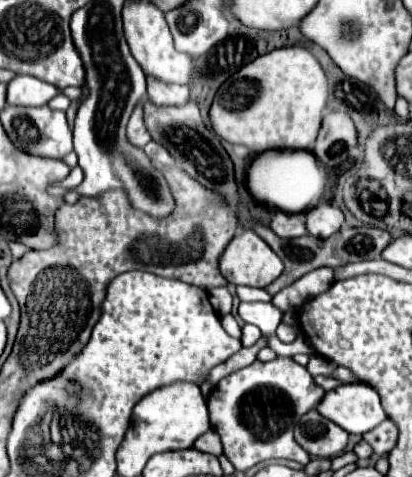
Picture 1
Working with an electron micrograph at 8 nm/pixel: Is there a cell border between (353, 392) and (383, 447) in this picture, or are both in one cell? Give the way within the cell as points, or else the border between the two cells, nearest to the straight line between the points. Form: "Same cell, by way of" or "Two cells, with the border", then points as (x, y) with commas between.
Two cells, with the border (363, 436), (365, 433), (368, 433), (371, 429), (377, 427), (377, 425), (383, 423), (383, 421), (387, 418)

